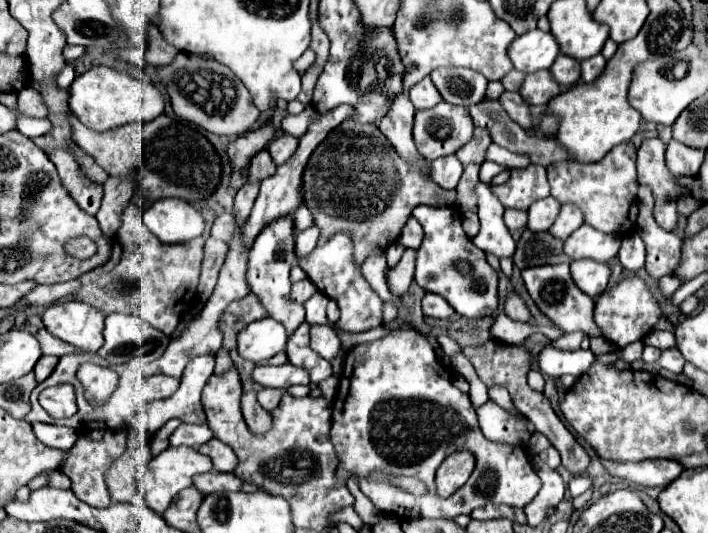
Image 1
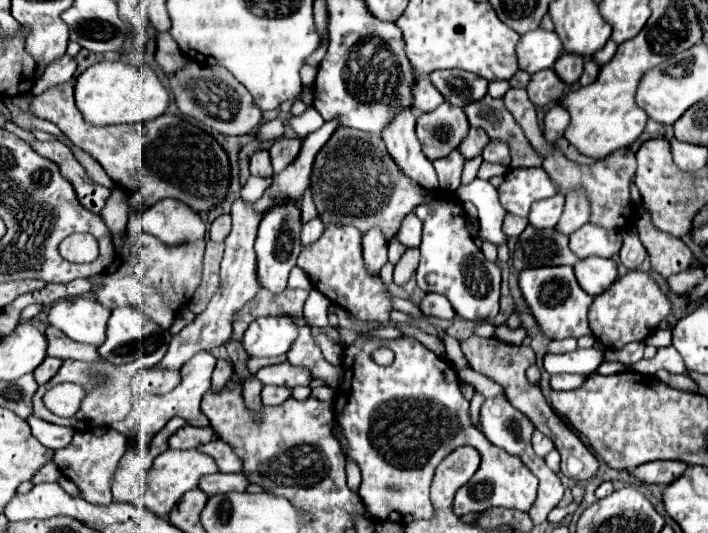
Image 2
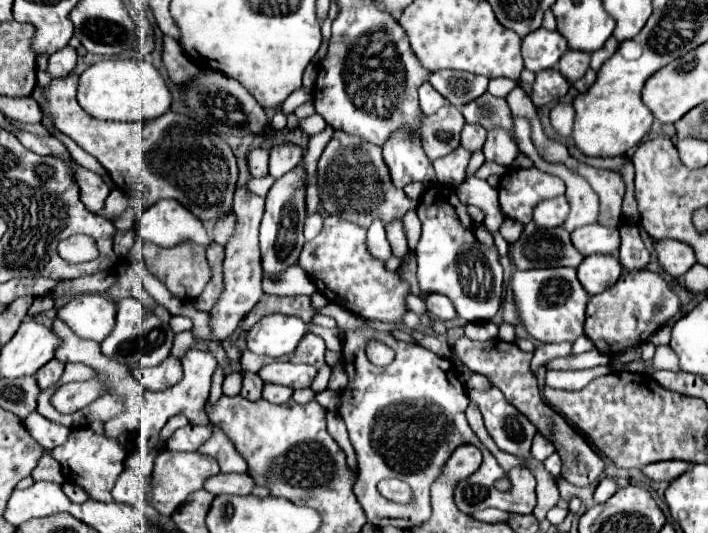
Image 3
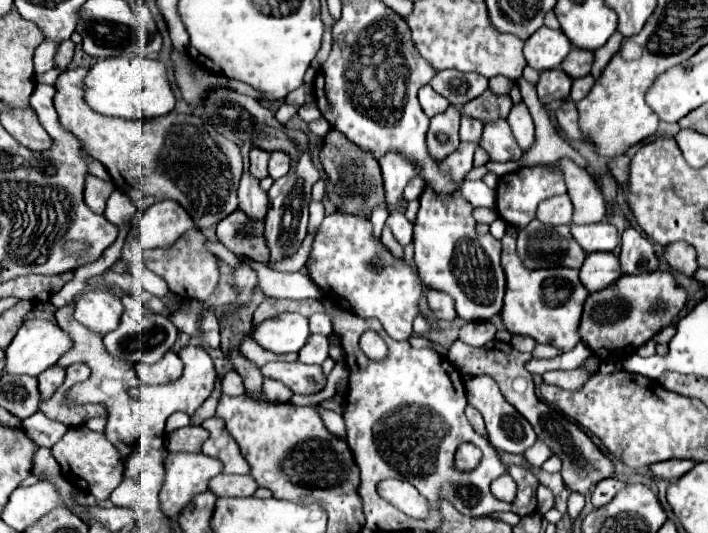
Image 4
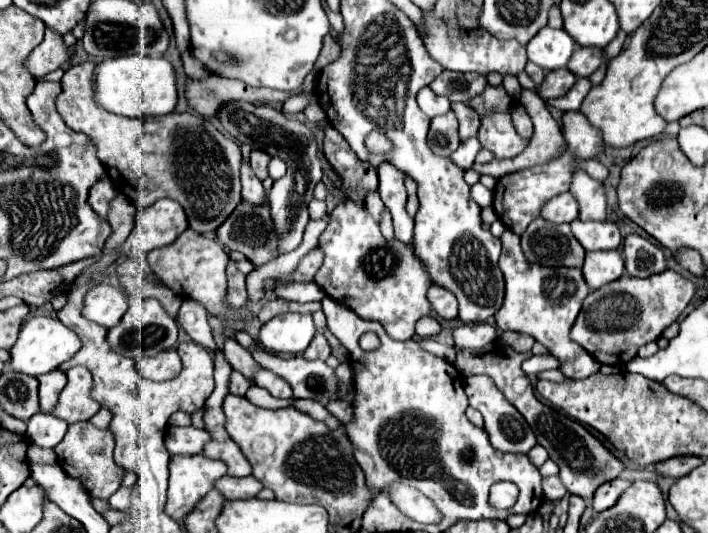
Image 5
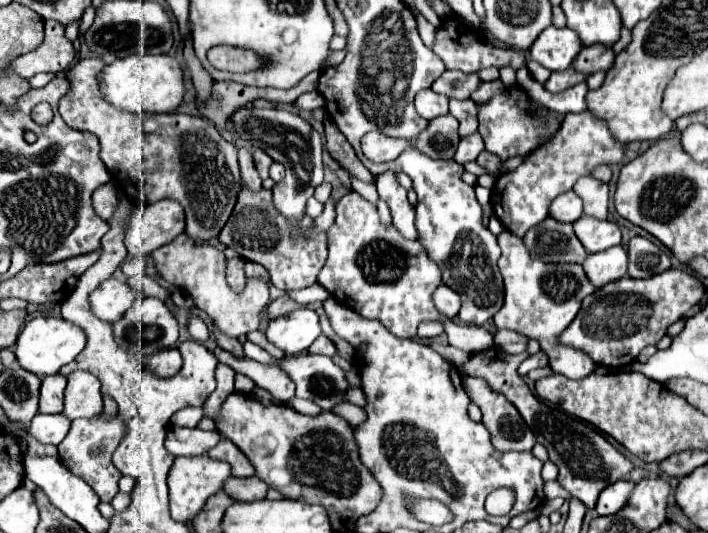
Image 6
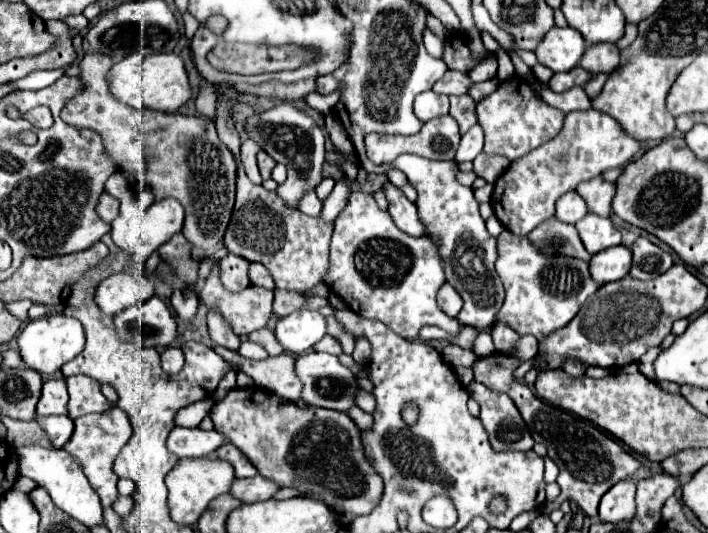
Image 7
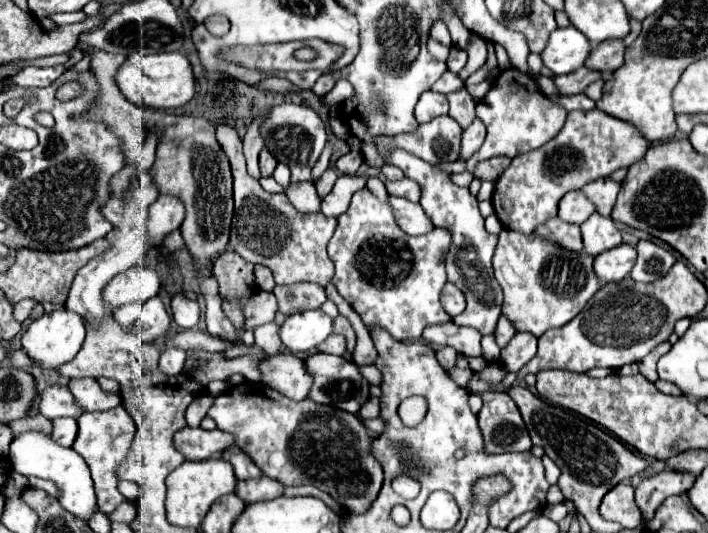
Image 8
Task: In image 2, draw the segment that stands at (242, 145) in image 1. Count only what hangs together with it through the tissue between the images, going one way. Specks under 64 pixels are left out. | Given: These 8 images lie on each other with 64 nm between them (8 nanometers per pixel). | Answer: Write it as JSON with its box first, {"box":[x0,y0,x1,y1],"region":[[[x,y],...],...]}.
{"box":[256,118,284,142],"region":[[[276,118],[276,120],[266,122],[266,124],[262,124],[262,126],[258,128],[258,132],[256,132],[256,142],[276,140],[278,136],[282,136],[282,132],[284,132],[284,126],[282,126],[282,122]]]}

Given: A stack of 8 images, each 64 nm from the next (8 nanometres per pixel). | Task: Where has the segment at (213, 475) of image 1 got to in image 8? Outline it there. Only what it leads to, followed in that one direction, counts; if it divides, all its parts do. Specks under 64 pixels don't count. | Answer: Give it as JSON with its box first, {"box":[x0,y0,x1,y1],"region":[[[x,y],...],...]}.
{"box":[234,476,284,504],"region":[[[260,476],[254,480],[240,480],[234,488],[234,494],[244,498],[246,504],[278,498],[278,496],[282,496],[282,492],[284,492],[284,486],[268,476]]]}

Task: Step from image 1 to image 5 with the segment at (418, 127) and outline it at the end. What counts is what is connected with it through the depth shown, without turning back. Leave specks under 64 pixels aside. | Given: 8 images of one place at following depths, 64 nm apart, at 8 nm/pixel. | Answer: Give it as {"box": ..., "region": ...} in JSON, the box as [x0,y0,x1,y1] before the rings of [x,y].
{"box":[428,112,460,158],"region":[[[454,112],[432,118],[430,132],[428,132],[428,146],[436,156],[448,158],[460,144],[458,138],[458,120]]]}

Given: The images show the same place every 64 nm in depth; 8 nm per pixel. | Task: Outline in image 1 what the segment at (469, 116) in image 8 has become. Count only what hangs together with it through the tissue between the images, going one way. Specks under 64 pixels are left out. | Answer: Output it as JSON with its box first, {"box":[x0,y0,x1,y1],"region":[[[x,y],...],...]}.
{"box":[456,128,492,166],"region":[[[476,128],[472,140],[470,140],[464,148],[460,148],[460,150],[456,152],[456,156],[458,156],[458,160],[460,160],[464,166],[466,166],[466,164],[472,164],[472,162],[474,162],[474,164],[482,164],[482,162],[486,160],[488,144],[492,144],[490,132],[488,132],[486,128]]]}

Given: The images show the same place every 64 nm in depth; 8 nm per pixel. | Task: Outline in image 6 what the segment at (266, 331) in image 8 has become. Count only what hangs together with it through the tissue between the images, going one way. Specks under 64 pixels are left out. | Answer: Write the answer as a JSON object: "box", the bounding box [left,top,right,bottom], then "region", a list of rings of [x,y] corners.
{"box":[248,332,284,358],"region":[[[250,332],[250,334],[248,334],[248,340],[250,340],[250,342],[254,342],[254,344],[258,344],[260,348],[264,348],[266,352],[270,352],[270,354],[272,354],[272,356],[276,356],[276,358],[282,358],[282,356],[284,356],[284,352],[280,352],[274,344],[270,344],[270,342],[266,340],[264,332]]]}

